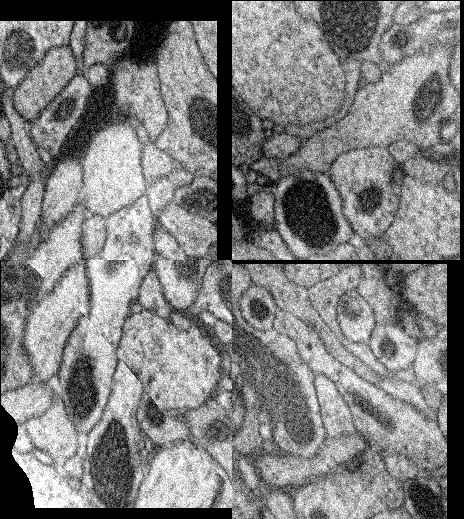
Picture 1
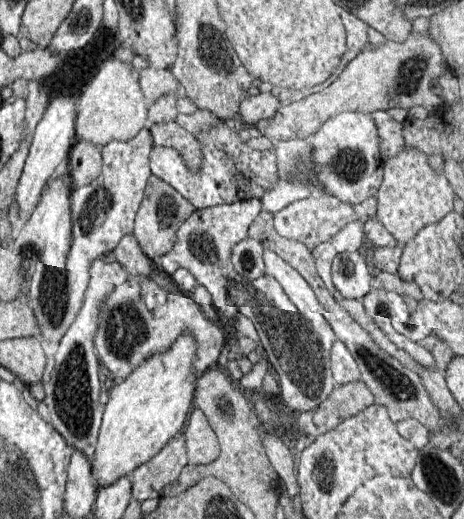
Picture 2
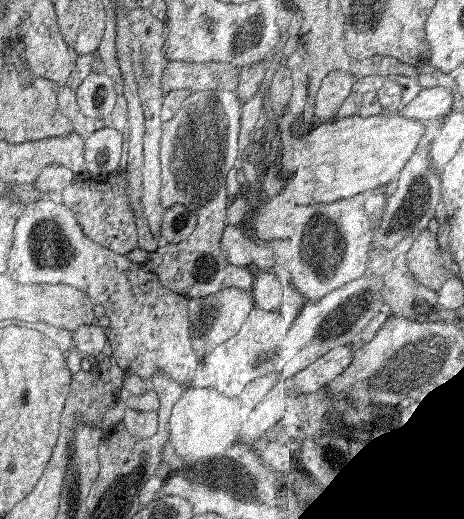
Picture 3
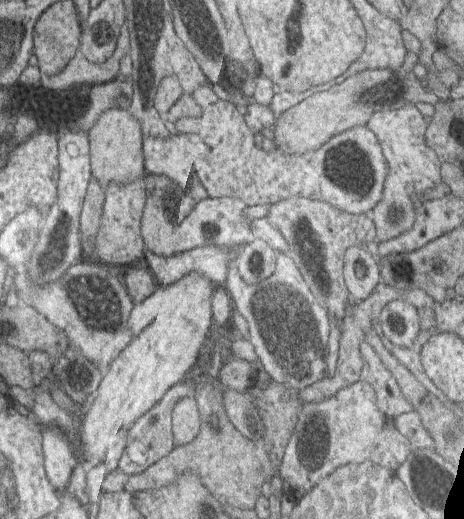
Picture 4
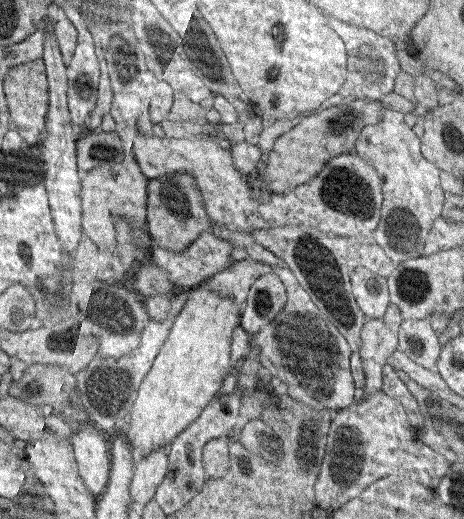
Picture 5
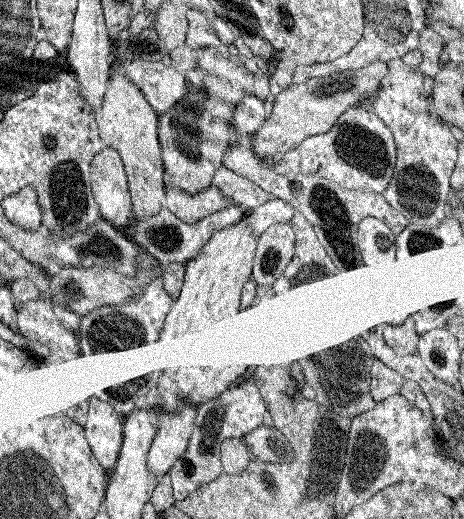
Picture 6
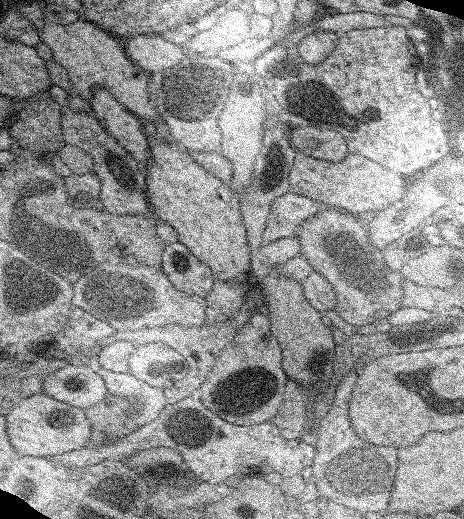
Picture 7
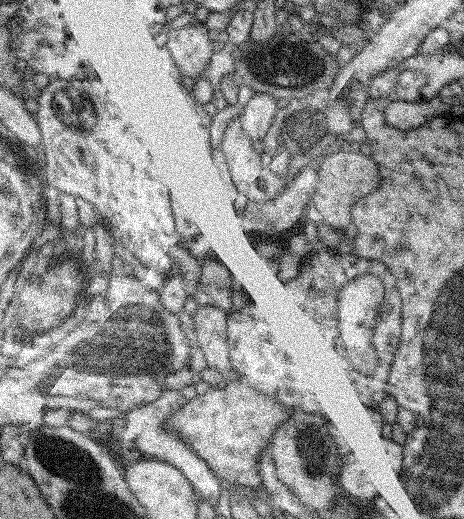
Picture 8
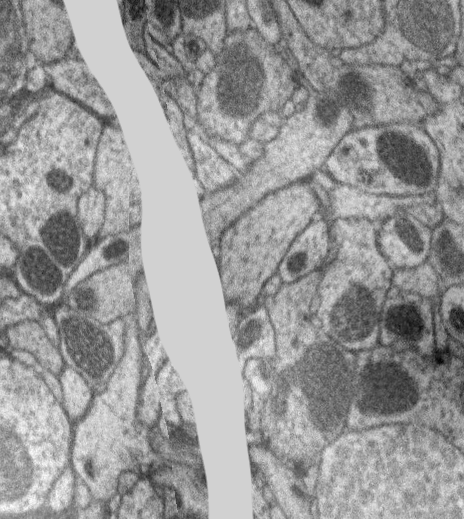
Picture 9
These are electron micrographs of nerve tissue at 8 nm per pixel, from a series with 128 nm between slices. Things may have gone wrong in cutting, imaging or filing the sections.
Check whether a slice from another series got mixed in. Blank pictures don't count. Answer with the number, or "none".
8

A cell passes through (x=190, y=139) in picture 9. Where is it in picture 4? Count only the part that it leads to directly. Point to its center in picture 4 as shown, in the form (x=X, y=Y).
(x=215, y=222)

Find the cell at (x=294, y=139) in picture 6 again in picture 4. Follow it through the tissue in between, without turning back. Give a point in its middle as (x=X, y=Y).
(x=303, y=130)

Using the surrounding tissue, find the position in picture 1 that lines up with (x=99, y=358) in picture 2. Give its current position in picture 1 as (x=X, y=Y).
(x=137, y=427)

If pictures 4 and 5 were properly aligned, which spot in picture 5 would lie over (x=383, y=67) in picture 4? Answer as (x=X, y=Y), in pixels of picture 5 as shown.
(x=368, y=83)

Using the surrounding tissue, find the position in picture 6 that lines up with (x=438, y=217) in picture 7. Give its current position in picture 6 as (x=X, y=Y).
(x=123, y=41)

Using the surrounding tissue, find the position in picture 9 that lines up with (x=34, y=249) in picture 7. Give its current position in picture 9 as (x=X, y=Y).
(x=332, y=401)

